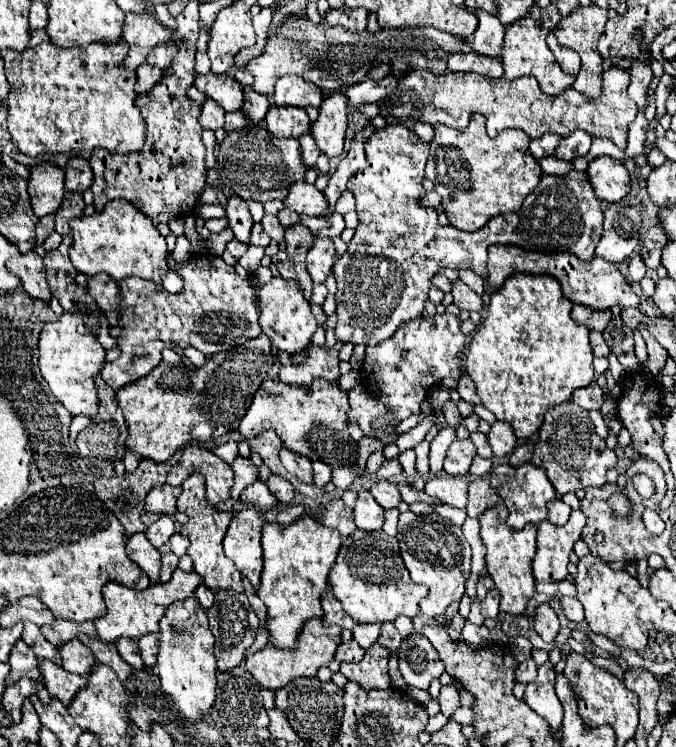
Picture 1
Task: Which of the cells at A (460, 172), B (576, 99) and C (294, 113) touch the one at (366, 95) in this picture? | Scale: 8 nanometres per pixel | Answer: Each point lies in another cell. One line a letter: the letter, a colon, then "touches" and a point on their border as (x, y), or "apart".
A: apart
B: touches (389, 92)
C: apart

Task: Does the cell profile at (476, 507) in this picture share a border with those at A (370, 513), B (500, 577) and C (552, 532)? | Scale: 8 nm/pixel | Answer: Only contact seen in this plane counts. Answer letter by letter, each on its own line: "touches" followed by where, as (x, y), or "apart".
A: apart
B: touches (488, 508)
C: apart

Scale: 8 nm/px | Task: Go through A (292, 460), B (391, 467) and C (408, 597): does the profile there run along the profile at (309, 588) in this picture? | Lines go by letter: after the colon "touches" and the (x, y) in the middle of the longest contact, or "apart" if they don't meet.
A: apart
B: apart
C: touches (333, 564)

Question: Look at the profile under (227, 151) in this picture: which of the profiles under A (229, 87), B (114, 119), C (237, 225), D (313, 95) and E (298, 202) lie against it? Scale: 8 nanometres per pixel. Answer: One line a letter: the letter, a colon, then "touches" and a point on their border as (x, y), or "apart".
A: apart
B: apart
C: touches (237, 196)
D: apart
E: touches (291, 186)

